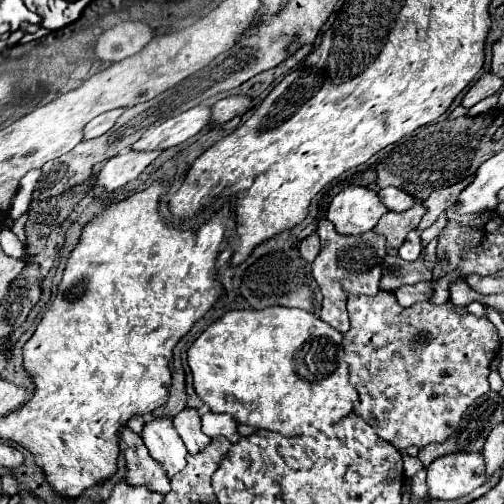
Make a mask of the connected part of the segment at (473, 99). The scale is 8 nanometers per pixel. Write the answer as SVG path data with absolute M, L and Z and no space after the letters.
M485 73L485 75L467 91L467 95L463 97L461 105L463 105L463 107L473 107L473 105L479 103L481 99L485 99L485 97L497 93L501 87L503 87L503 79L501 79L501 77L497 77L495 73Z

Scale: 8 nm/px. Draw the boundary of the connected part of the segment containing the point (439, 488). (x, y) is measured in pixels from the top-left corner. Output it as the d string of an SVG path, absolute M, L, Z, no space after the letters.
M453 453L427 467L429 499L459 499L483 483L481 453Z

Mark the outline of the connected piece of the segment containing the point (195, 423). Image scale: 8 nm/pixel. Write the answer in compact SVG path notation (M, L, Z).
M183 409L181 413L177 413L173 417L173 425L179 433L179 437L183 439L185 447L189 453L197 455L201 449L205 449L209 445L209 437L201 433L201 417L197 409Z

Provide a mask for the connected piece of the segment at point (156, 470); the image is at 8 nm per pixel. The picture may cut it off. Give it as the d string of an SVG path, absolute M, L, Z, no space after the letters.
M127 425L121 429L121 439L127 447L127 481L129 485L145 485L151 491L167 493L169 477L167 471L159 461L155 461L149 455L149 449L145 447L143 439L133 433Z

